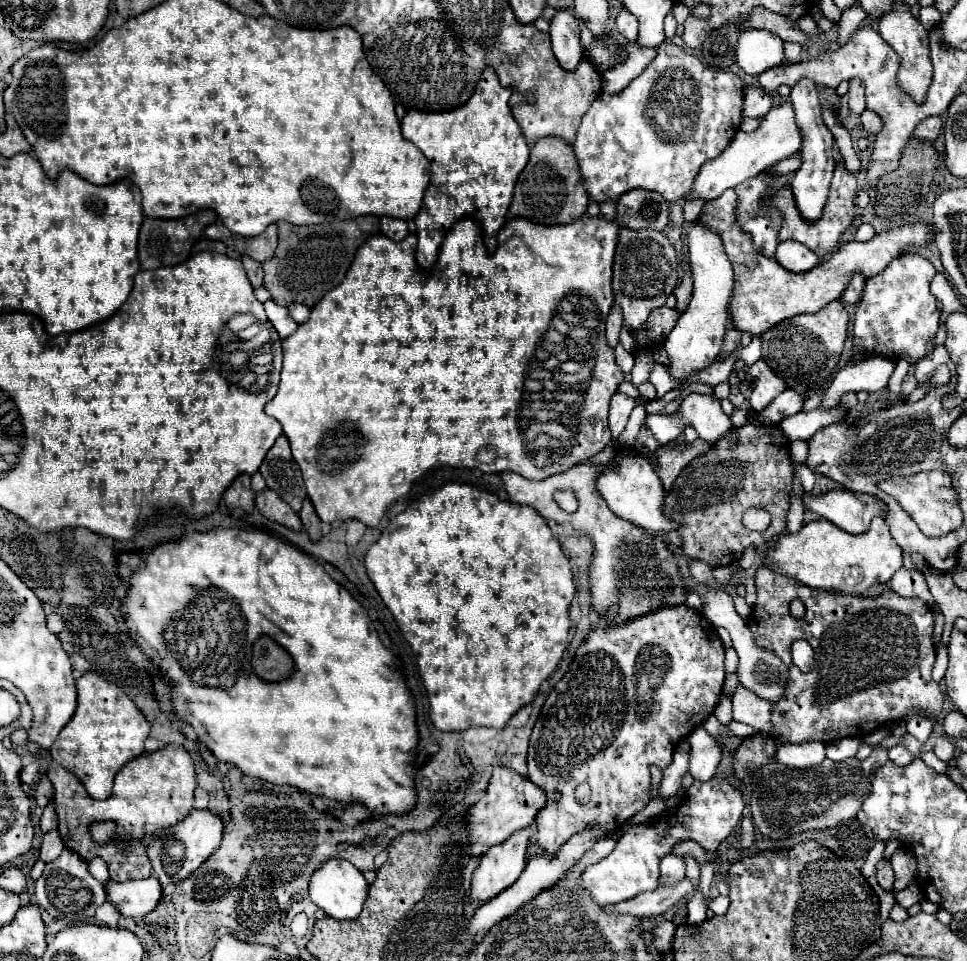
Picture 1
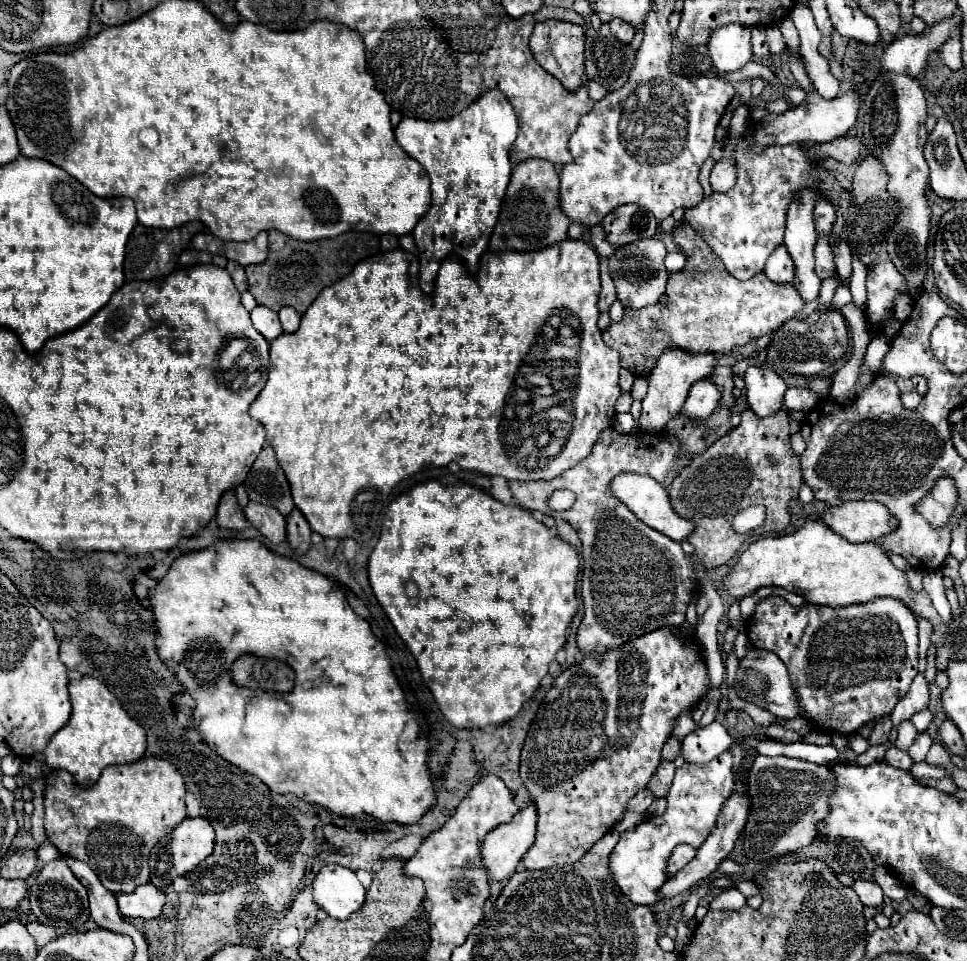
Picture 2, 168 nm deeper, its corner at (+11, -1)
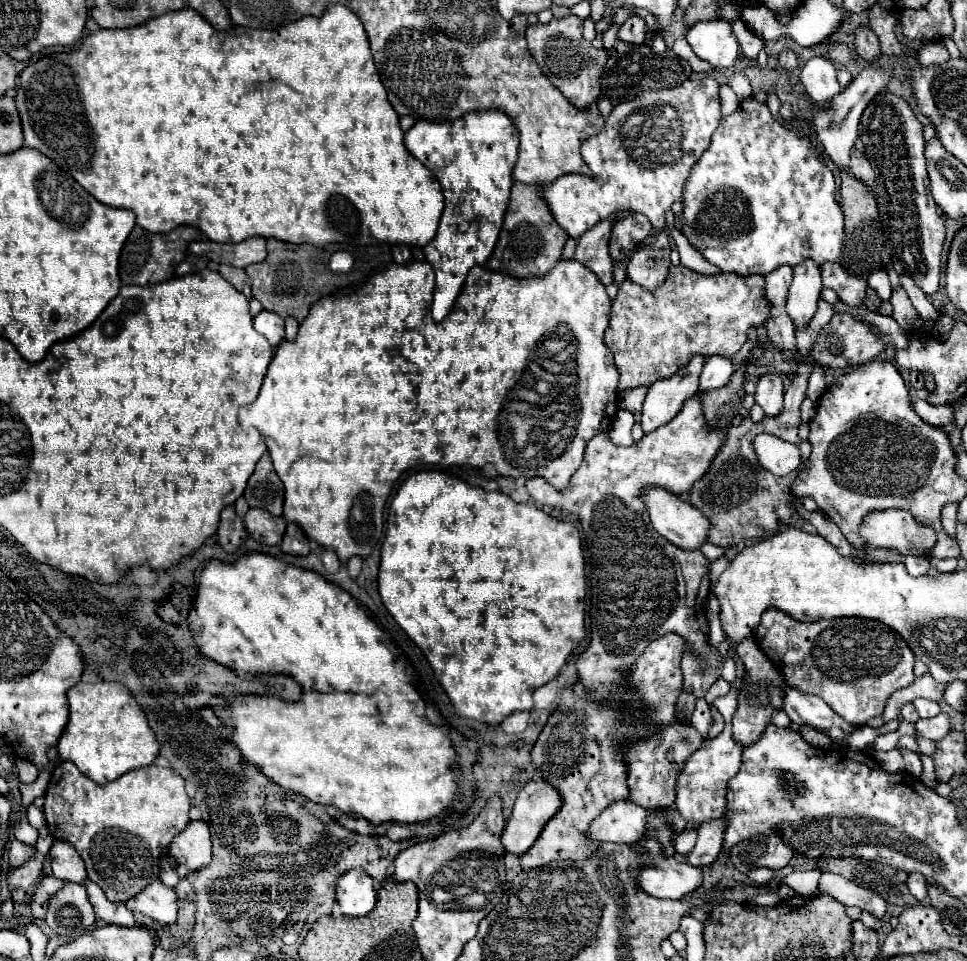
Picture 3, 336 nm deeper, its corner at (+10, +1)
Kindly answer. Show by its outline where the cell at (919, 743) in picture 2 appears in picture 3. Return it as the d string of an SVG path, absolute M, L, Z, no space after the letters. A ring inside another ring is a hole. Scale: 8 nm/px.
M939 713L933 719L919 719L915 723L915 735L931 739L931 741L943 739L949 733L949 729L951 729L951 723L949 723L949 715L947 713Z

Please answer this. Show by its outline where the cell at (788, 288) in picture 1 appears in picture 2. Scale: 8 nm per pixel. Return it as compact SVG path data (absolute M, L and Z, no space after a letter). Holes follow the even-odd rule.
M684 221L674 231L674 243L686 255L686 265L682 271L668 275L668 303L640 311L626 309L622 321L610 323L606 333L602 333L606 345L620 353L622 367L634 375L648 377L664 349L672 347L688 353L730 355L732 347L776 331L776 327L796 317L804 307L794 285L776 285L764 273L748 281L734 279L702 237Z

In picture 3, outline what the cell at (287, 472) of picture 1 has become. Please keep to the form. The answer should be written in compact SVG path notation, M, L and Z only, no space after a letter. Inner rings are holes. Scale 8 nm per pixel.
M265 453L259 459L253 475L249 477L247 487L245 487L245 499L249 507L259 507L273 515L283 515L285 489L271 465L269 453Z

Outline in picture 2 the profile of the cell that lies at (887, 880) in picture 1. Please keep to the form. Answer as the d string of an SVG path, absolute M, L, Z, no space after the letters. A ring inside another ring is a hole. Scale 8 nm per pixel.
M854 881L852 889L866 907L880 907L884 901L884 893L874 881Z

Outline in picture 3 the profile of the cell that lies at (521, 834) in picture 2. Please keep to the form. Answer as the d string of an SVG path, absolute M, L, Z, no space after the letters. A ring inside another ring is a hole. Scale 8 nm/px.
M543 779L537 781L529 781L517 795L517 801L513 805L513 813L501 833L501 845L505 849L505 853L511 855L523 855L539 837L541 829L545 827L545 823L549 821L549 817L553 817L553 813L557 813L557 809L561 807L561 799L557 797L557 791L549 785L545 785Z

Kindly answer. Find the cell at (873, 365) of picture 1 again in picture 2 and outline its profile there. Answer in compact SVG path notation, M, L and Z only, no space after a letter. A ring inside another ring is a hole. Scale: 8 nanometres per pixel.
M884 335L874 337L874 339L870 341L870 345L868 345L868 351L866 351L866 357L864 357L864 365L866 365L868 369L872 369L872 371L880 369L882 359L884 359L884 355L888 353L888 349L890 349L888 337L884 337Z

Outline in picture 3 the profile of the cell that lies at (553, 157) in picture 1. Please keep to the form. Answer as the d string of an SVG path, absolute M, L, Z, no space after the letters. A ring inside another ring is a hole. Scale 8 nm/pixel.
M515 181L511 187L511 199L499 233L499 241L495 245L493 255L487 261L487 267L493 271L509 273L513 277L543 275L555 265L557 259L561 259L565 241L567 241L567 233L555 221L549 205L543 201L541 185Z

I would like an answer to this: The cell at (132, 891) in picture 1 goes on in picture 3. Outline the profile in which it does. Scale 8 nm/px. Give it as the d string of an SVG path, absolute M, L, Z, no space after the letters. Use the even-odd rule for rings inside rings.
M153 881L125 905L129 911L143 913L161 925L169 925L177 919L177 895L161 881Z

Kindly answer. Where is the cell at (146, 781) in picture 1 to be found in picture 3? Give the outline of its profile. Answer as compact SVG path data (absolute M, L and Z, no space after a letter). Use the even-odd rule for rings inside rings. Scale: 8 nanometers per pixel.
M71 761L57 763L51 781L45 793L45 821L49 833L57 841L71 843L77 853L83 857L87 865L89 879L97 883L109 901L127 901L137 895L141 889L151 885L159 875L159 853L163 847L171 843L171 839L181 833L189 823L189 807L191 799L185 793L185 781L179 773L167 767L147 765L141 769L133 769L119 779L99 785L83 775Z

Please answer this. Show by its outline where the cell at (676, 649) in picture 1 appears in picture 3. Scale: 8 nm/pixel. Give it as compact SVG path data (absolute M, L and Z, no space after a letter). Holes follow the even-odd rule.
M667 633L659 639L655 639L641 655L639 659L631 665L627 679L625 679L625 689L627 689L627 699L623 701L597 701L593 695L581 687L581 683L573 687L565 687L561 691L561 699L547 719L541 735L537 737L533 749L531 749L531 761L533 767L543 775L543 779L555 787L561 795L561 809L547 821L543 827L539 839L533 843L533 847L521 855L521 867L543 867L551 861L581 861L593 853L593 849L599 847L599 841L593 841L589 837L589 825L593 823L595 817L603 809L607 809L611 803L619 799L629 797L629 785L627 785L627 761L623 755L623 749L639 737L653 735L665 727L669 727L675 721L675 701L683 691L683 673L681 673L681 655L685 651L685 641L677 633Z

